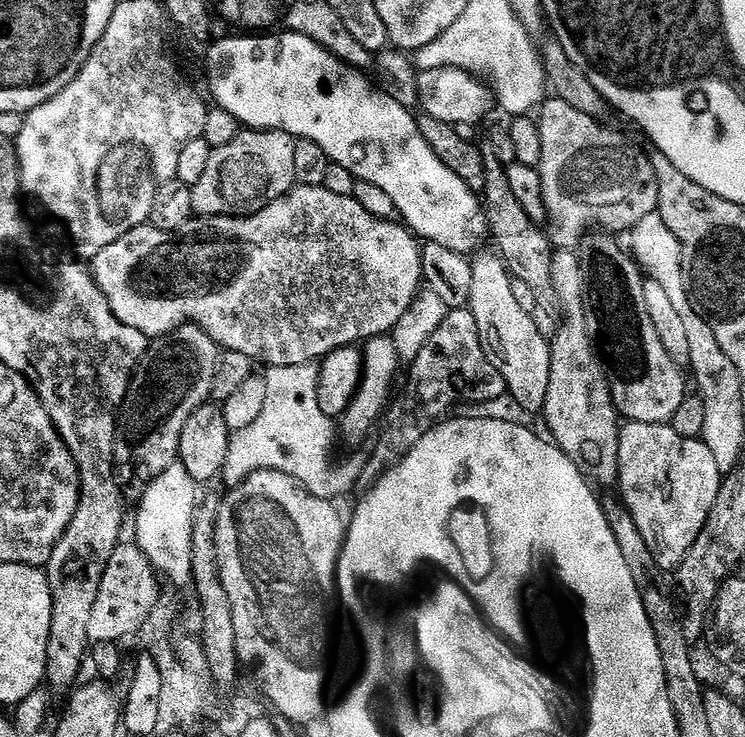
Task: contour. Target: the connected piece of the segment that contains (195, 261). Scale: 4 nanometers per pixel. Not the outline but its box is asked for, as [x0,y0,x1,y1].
[90,184,424,370]

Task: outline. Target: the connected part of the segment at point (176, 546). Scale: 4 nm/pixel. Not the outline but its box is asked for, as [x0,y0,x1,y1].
[134,462,196,573]

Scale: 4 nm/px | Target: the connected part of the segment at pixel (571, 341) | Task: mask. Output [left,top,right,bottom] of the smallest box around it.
[542,250,622,485]

